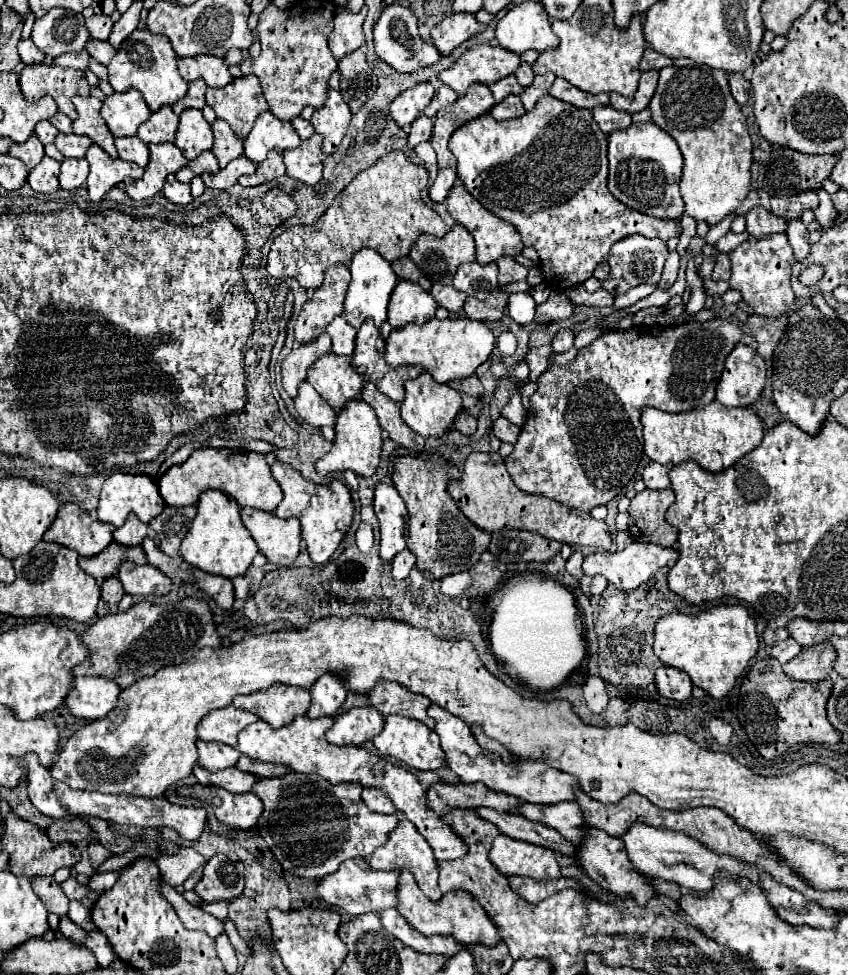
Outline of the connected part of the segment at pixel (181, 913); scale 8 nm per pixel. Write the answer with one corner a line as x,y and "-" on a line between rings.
160,879
160,893
162,893
162,897
174,907
176,915
180,917
180,921
182,921
182,925
184,925
186,929
204,931
204,933
208,933
208,935
214,937
214,939
224,933
224,921
220,921
220,919
216,919
214,915
202,911
200,907
188,903
182,895
178,895
178,893
174,891
174,887
166,885
162,879

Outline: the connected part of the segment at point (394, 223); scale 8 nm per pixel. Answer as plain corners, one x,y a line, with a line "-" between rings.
392,151
392,153
384,155
384,159
380,159
380,163
376,163
374,167
370,167
366,171
360,171
360,175
356,175
356,179
334,199
332,207
328,207
328,211
316,223
312,223
308,227
304,227
304,225
290,227
272,241
272,249
268,255
268,273
278,279
294,277
294,279
298,279
298,283
302,287
318,289
322,285
324,273
330,265
350,263
354,253
364,247
376,249
386,261
392,263
396,259
406,257
410,253
410,247
422,233
430,233
436,237
446,235
448,233
446,223
440,219
440,215
436,211
426,207
426,203
422,201
420,193
426,185
428,185
428,171
422,165
416,165
412,159
408,159
400,151

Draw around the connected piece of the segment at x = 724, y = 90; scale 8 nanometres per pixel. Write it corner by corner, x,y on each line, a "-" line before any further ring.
676,59
674,65
664,67
660,71
658,89
650,101
652,121
670,133
682,155
684,155
684,171
680,181
682,199
686,203
686,213
692,215
696,221
706,221
708,225
720,223
726,215
736,211
740,203
748,197
750,191
750,167
752,167
752,141
746,127
746,117
740,111
740,105
734,101
728,75
720,69
712,69
706,65
692,63
690,59

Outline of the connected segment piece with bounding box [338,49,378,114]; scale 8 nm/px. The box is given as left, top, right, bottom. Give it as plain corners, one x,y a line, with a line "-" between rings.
362,49
346,55
338,63
340,79
348,81
350,85
340,91
354,114
368,103
368,95
372,95
372,79
378,79
366,63
366,55

